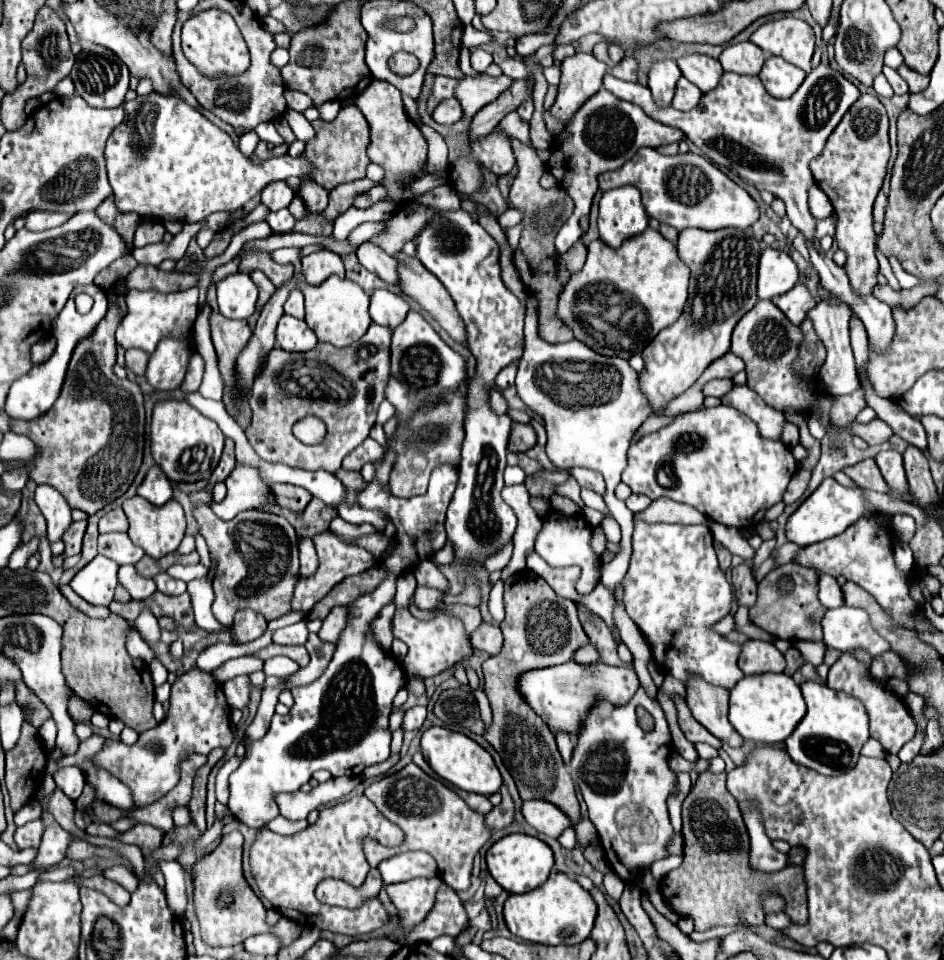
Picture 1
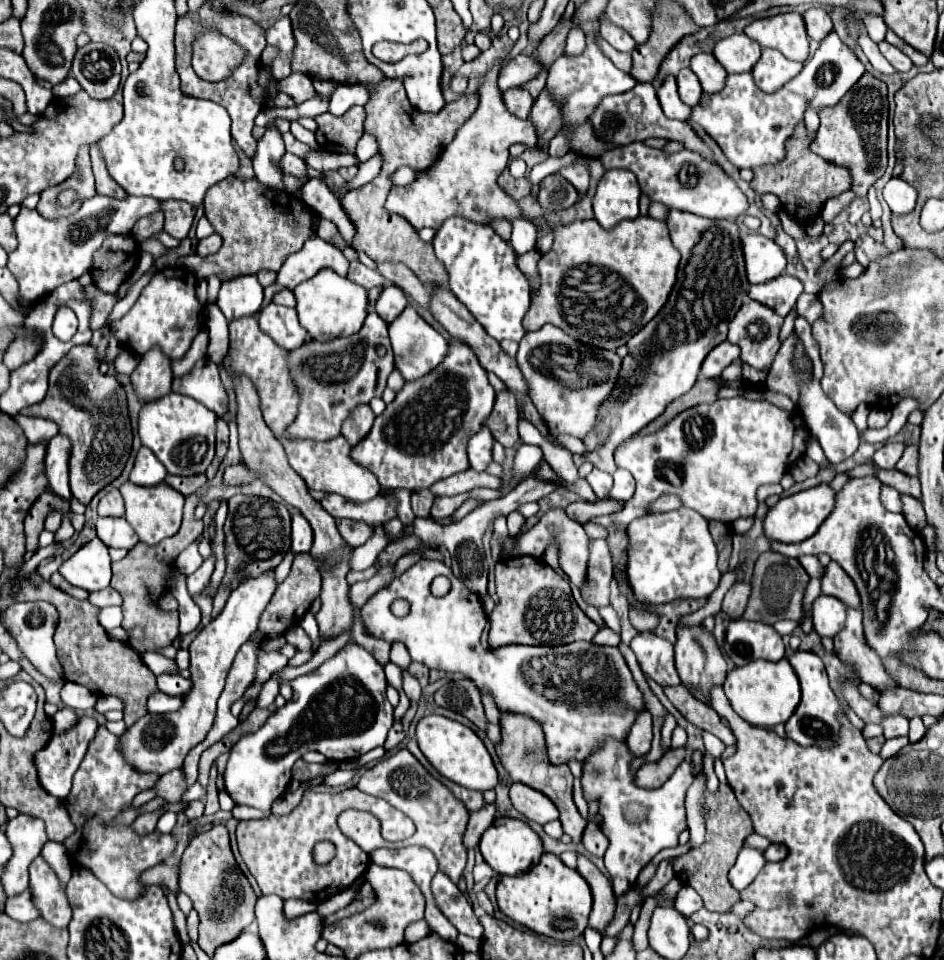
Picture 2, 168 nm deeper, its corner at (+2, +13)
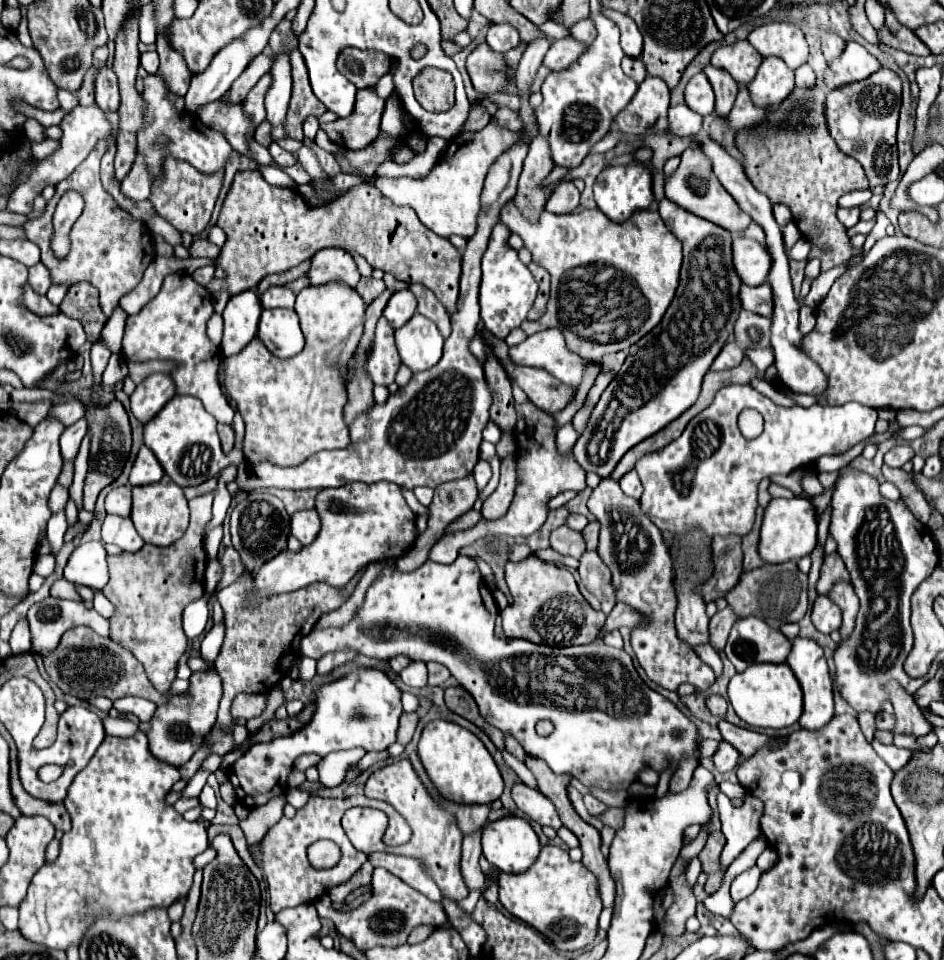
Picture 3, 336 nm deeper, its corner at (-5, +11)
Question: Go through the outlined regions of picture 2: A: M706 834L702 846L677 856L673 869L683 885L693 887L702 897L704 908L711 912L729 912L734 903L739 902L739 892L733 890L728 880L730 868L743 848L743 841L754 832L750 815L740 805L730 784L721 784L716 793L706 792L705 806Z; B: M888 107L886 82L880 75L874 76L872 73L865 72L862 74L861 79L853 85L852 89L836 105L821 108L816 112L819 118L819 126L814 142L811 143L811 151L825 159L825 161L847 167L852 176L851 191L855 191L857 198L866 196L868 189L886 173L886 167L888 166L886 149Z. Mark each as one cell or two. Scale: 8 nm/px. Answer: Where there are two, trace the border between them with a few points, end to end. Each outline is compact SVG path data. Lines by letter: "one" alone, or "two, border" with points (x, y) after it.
A: one
B: one

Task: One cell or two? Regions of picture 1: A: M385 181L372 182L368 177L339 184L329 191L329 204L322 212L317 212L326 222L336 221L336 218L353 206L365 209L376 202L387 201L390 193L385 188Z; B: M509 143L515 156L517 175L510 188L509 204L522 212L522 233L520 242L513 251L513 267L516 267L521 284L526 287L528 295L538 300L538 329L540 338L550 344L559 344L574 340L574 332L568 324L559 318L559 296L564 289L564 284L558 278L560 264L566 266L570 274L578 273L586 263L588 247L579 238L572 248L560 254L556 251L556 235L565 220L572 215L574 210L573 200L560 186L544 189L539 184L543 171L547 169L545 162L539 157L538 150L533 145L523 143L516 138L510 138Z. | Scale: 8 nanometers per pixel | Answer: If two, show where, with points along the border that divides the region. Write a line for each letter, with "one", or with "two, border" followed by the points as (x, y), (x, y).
A: two, border (384, 186), (379, 184), (372, 186), (354, 201), (354, 205)
B: one

